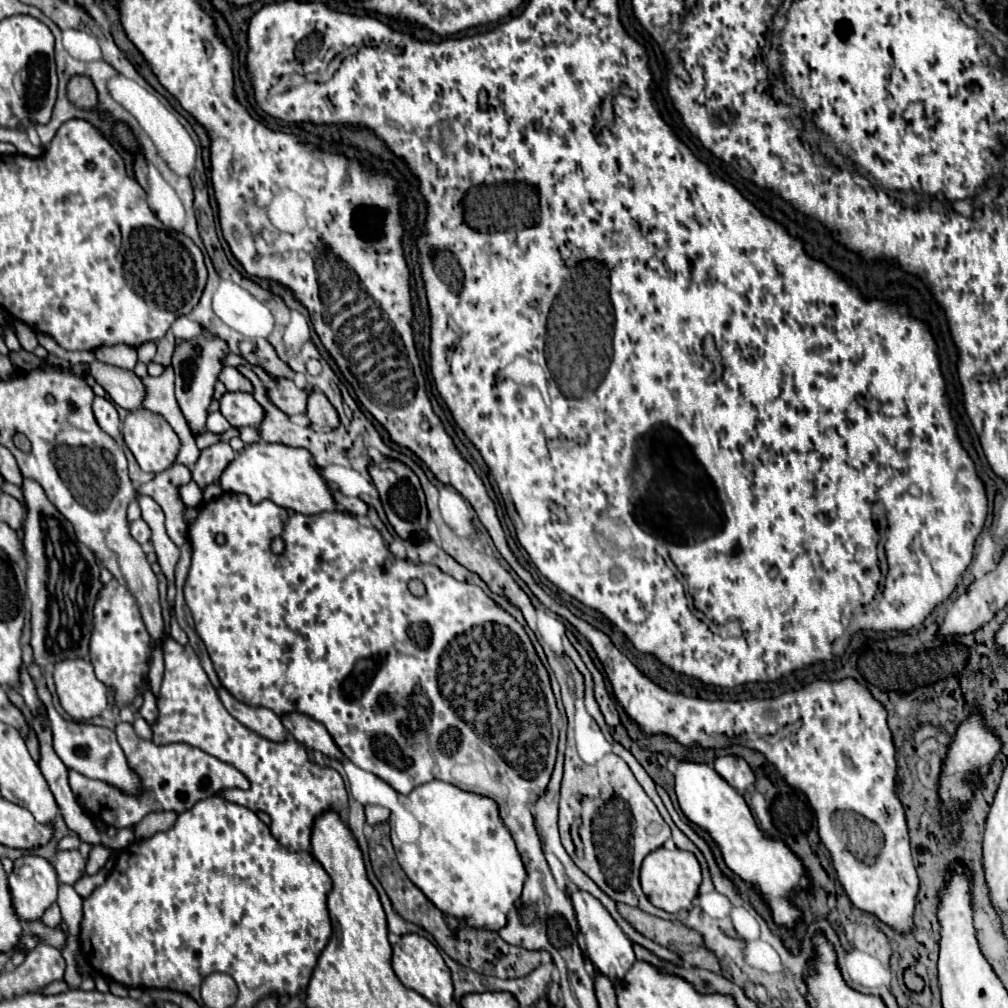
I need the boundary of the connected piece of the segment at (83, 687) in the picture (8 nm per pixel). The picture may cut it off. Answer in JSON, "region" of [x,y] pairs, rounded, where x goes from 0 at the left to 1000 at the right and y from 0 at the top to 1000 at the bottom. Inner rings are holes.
{"region":[[[62,655],[54,663],[56,688],[62,702],[73,714],[89,714],[99,710],[107,700],[105,681],[95,673],[87,655]]]}

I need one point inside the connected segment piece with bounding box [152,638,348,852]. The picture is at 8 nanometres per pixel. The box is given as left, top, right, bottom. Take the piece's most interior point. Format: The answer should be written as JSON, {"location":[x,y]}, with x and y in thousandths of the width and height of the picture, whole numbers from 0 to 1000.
{"location":[290,784]}

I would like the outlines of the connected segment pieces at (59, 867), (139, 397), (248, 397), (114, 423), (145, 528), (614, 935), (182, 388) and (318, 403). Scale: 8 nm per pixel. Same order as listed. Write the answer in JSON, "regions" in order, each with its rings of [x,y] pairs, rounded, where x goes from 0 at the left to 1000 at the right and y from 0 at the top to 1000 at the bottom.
{"regions":[[[[77,843],[58,845],[56,855],[54,855],[54,863],[58,867],[58,873],[62,877],[69,877],[69,879],[83,869],[83,859],[85,859],[83,851]]],[[[93,357],[89,361],[89,373],[107,389],[113,401],[131,409],[141,405],[143,381],[131,367],[121,367]]],[[[224,389],[218,395],[220,413],[230,423],[256,423],[262,417],[262,405],[254,399],[250,391],[244,389]]],[[[95,393],[91,407],[93,407],[93,413],[95,419],[97,419],[97,423],[99,423],[107,433],[117,435],[117,433],[119,433],[119,415],[117,415],[115,403],[113,403],[109,397]]],[[[137,514],[137,516],[133,516],[131,520],[129,520],[129,528],[131,528],[131,534],[137,538],[137,540],[145,540],[147,536],[149,536],[149,522],[141,516],[141,514]]],[[[573,883],[565,889],[565,893],[569,895],[569,905],[573,909],[573,917],[581,929],[581,942],[583,942],[583,948],[585,948],[589,960],[593,964],[597,964],[599,968],[603,968],[605,972],[617,972],[619,966],[627,960],[627,956],[631,952],[629,942],[627,942],[627,935],[617,925],[617,921],[609,915],[605,905],[587,887]]],[[[198,323],[198,331],[179,339],[173,349],[171,349],[171,367],[175,371],[175,397],[179,401],[179,407],[188,421],[188,427],[194,431],[204,429],[204,413],[206,413],[206,403],[212,393],[212,381],[216,379],[216,373],[222,365],[220,357],[226,351],[226,341],[218,337],[218,333],[210,333],[202,323]]],[[[312,387],[306,393],[306,415],[310,417],[312,423],[333,425],[337,421],[337,415],[333,413],[333,405],[329,405],[325,395],[317,387]]]]}

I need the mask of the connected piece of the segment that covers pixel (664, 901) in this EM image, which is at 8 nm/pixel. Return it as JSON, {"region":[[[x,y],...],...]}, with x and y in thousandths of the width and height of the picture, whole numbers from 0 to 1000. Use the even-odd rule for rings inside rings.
{"region":[[[653,841],[647,847],[643,847],[637,855],[637,865],[635,865],[635,875],[641,891],[661,903],[661,905],[675,905],[675,903],[685,903],[687,893],[692,887],[692,879],[696,875],[696,861],[694,855],[687,845],[681,843],[663,843],[663,841]]]}

